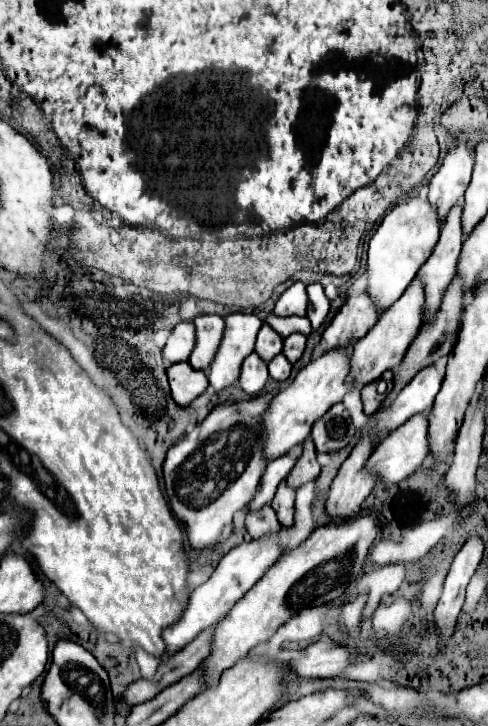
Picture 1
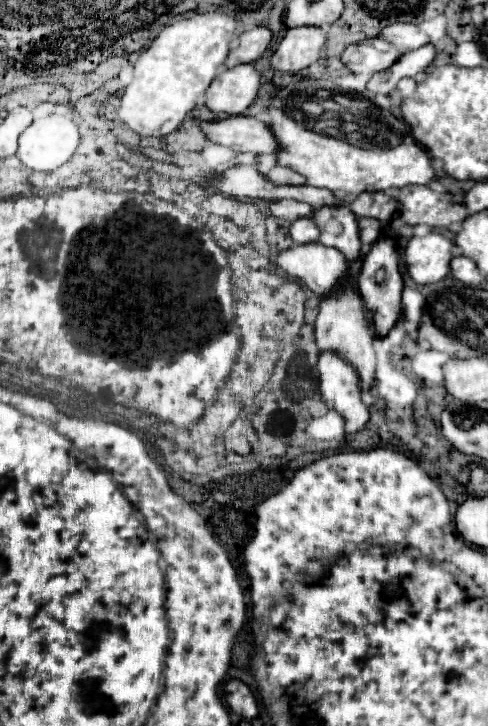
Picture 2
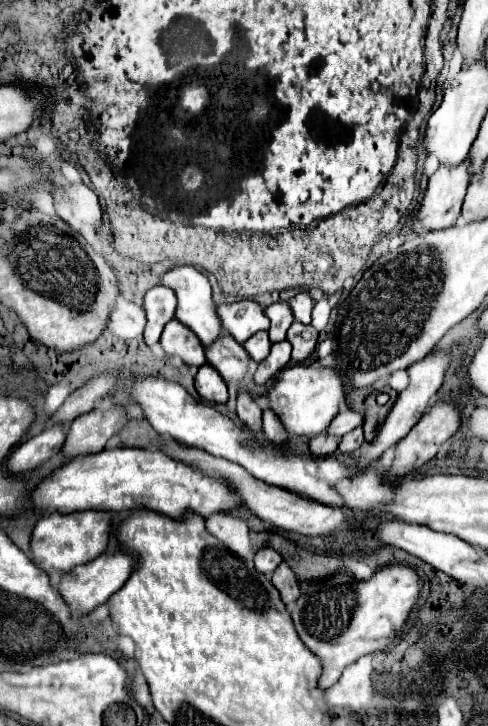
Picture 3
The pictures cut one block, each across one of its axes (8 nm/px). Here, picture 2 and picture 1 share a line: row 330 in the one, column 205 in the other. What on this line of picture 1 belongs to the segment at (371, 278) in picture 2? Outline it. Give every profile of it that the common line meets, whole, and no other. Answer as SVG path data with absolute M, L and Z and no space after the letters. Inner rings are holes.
M188 362L172 364L166 370L172 398L178 406L188 406L194 398L198 398L208 388L208 378L202 370L194 370Z

